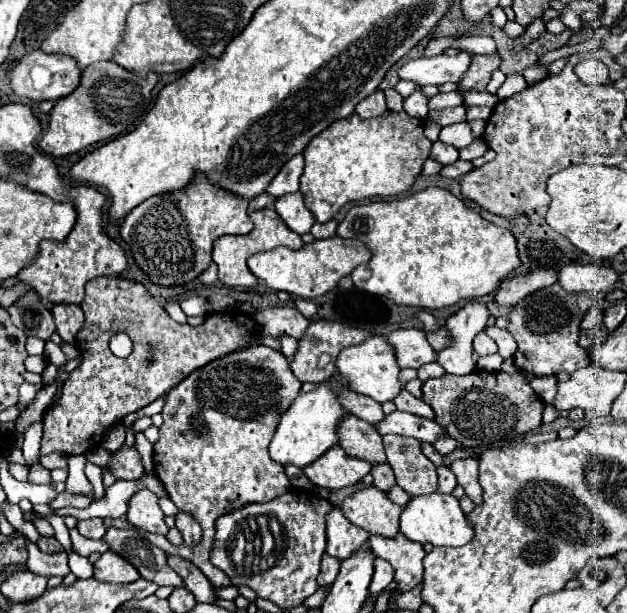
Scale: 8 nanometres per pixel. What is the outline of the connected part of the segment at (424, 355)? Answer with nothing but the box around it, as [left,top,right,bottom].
[386,330,438,368]

